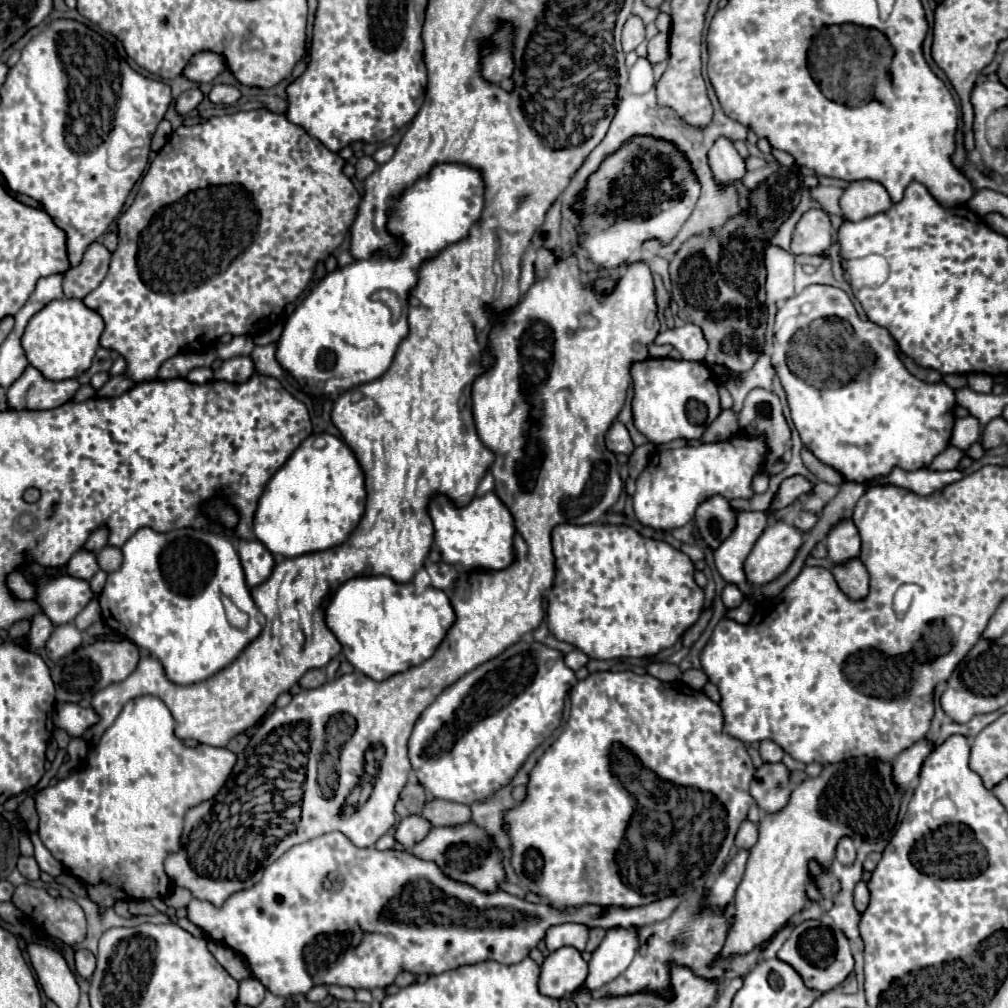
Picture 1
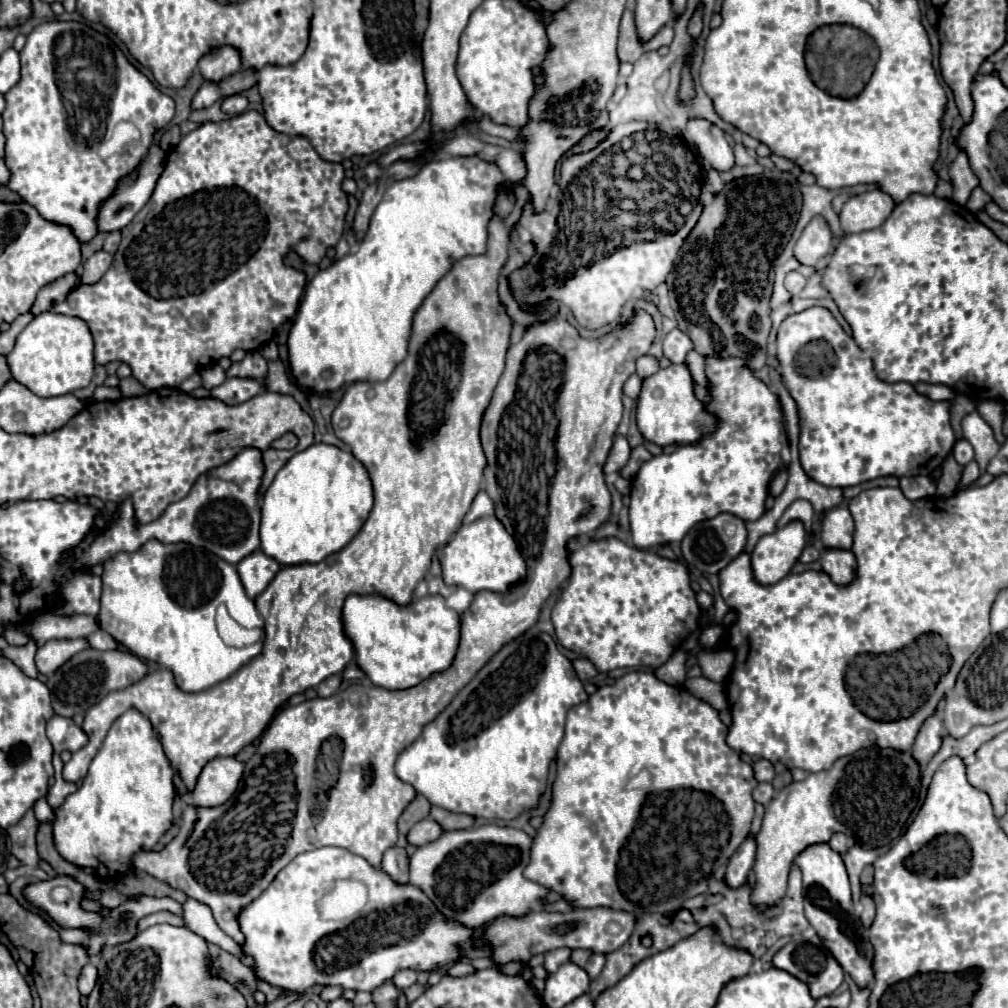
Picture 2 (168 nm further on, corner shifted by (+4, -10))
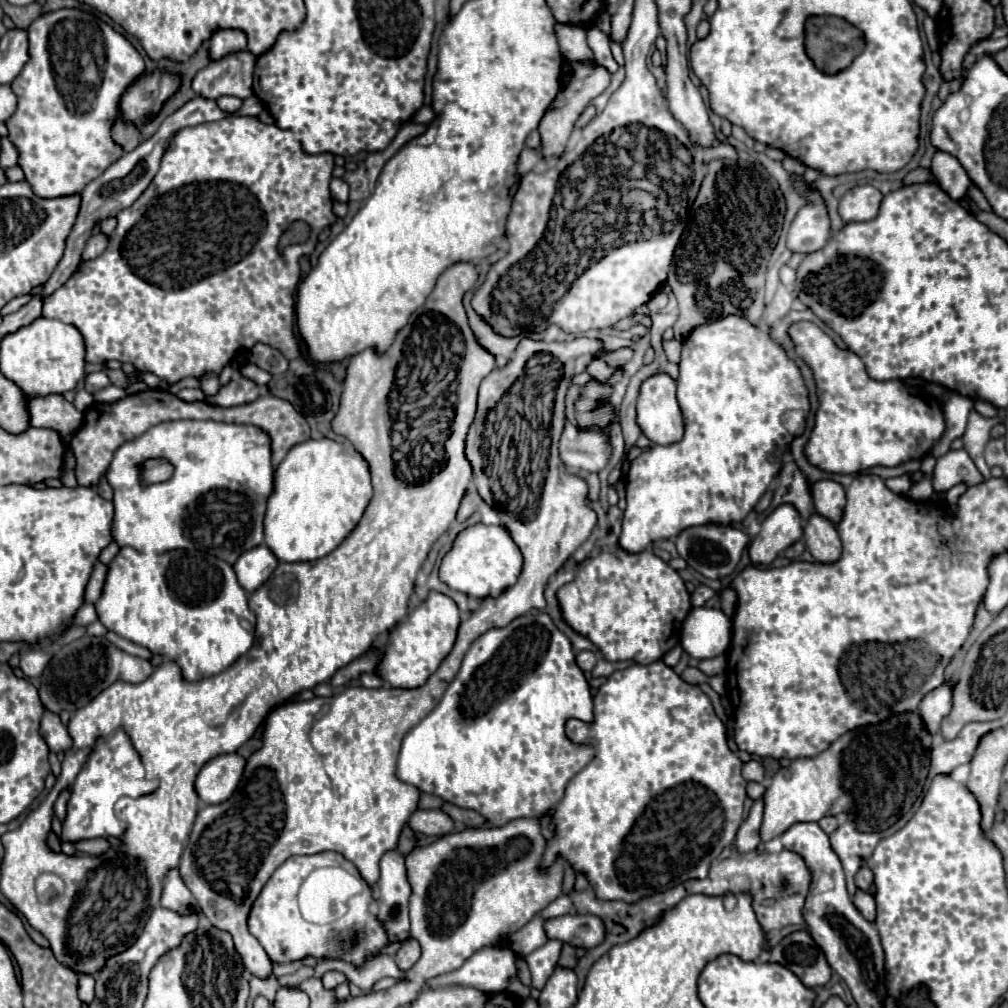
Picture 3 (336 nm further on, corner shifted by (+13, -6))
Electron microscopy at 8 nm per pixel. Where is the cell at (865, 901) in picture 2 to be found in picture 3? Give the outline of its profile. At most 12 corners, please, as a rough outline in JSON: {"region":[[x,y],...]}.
{"region":[[857,890],[853,904],[869,922],[875,920],[875,898]]}

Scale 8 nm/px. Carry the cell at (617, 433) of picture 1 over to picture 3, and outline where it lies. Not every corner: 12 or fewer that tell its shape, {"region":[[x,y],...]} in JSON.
{"region":[[565,424],[561,460],[569,472],[601,472],[611,444],[601,432]]}

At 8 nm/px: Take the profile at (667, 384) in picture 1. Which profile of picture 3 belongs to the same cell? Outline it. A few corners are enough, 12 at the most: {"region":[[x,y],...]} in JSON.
{"region":[[673,378],[641,384],[637,422],[653,444],[681,440]]}

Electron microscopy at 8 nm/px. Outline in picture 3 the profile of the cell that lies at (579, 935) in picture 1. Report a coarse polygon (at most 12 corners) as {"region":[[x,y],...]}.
{"region":[[549,940],[525,960],[533,988],[541,990],[553,974],[561,940]]}

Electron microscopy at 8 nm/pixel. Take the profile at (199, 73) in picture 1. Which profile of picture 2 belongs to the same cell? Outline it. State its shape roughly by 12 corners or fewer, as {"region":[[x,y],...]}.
{"region":[[220,46],[198,62],[206,82],[222,82],[240,70],[240,54]]}

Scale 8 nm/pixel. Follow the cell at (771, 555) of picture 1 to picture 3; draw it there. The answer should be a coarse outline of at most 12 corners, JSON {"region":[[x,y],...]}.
{"region":[[777,506],[749,546],[755,564],[771,564],[803,536],[795,506]]}

